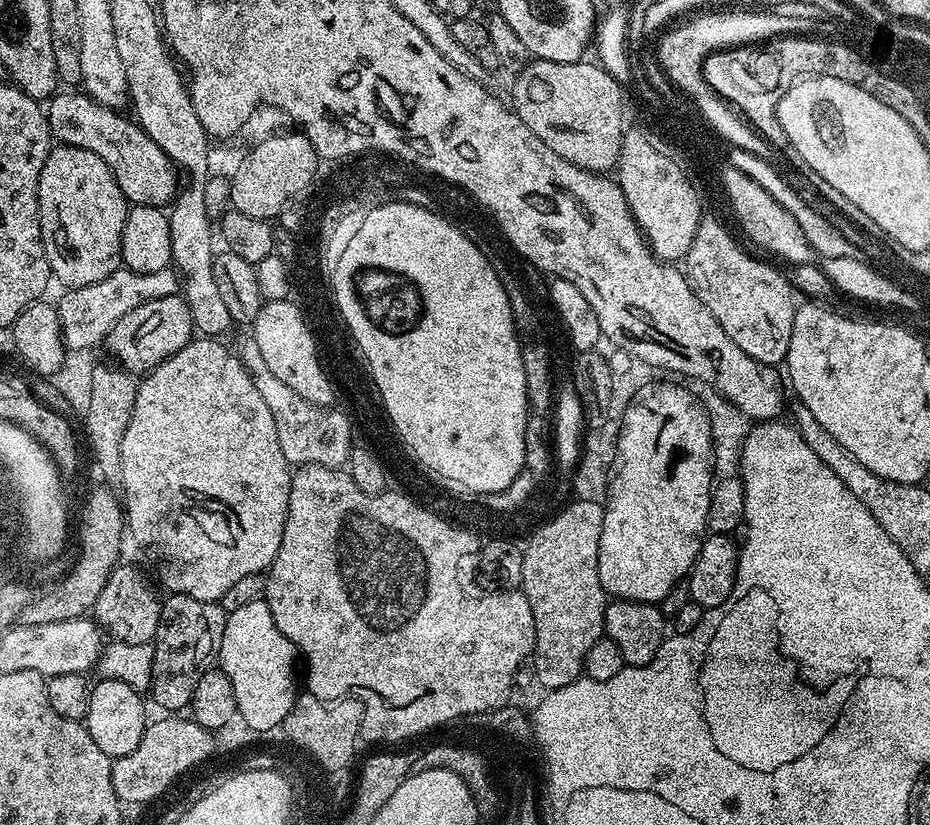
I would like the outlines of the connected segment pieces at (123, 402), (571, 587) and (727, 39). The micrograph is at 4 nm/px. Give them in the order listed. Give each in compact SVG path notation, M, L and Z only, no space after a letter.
M97 363L91 379L90 410L82 418L82 424L88 431L88 444L92 447L92 456L100 467L100 472L108 482L120 479L120 459L122 458L122 434L126 434L126 426L130 426L130 414L134 410L137 377L131 372L125 372L115 363Z
M573 499L544 521L528 544L523 545L520 588L534 614L536 641L530 668L532 664L536 680L544 690L551 690L565 688L581 679L590 646L604 635L606 593L598 578L598 542L602 534L604 504Z
M758 10L758 12L716 11L697 15L700 16L697 20L692 20L689 24L680 24L677 28L670 29L668 33L665 31L658 40L662 46L660 68L663 74L677 89L680 87L685 92L683 95L701 114L714 114L718 110L726 112L726 106L720 106L718 102L714 102L714 96L700 80L706 76L708 62L716 56L716 50L728 50L728 46L740 48L748 44L777 44L791 36L798 37L796 17L793 14L784 14L780 20L768 20L768 10Z

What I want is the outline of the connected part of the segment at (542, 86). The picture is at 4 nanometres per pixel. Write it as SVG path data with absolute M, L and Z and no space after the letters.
M533 59L511 81L513 84L510 104L514 115L522 118L524 125L538 138L542 138L542 142L546 142L546 146L550 146L550 150L554 150L558 158L566 158L566 162L587 172L608 174L611 173L609 165L616 157L621 123L626 118L624 92L620 89L623 87L621 81L613 78L599 63L584 63Z

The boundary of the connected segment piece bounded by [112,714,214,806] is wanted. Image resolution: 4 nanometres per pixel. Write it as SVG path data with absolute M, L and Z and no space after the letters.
M168 714L157 724L149 723L142 734L142 742L130 754L118 756L112 762L112 781L114 782L114 794L121 802L128 806L134 804L148 804L151 800L156 800L183 772L188 772L191 768L196 768L211 752L214 752L214 736L209 729L198 726L195 720L181 717L176 714Z

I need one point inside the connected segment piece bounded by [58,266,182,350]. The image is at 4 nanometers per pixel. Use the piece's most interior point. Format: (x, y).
(87, 314)

